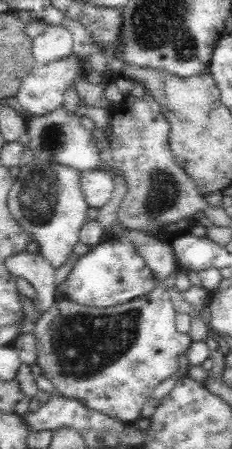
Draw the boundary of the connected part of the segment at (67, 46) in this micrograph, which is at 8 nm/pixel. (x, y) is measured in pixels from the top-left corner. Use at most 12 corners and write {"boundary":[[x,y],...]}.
{"boundary":[[50,23],[33,39],[40,65],[73,54],[72,33]]}

